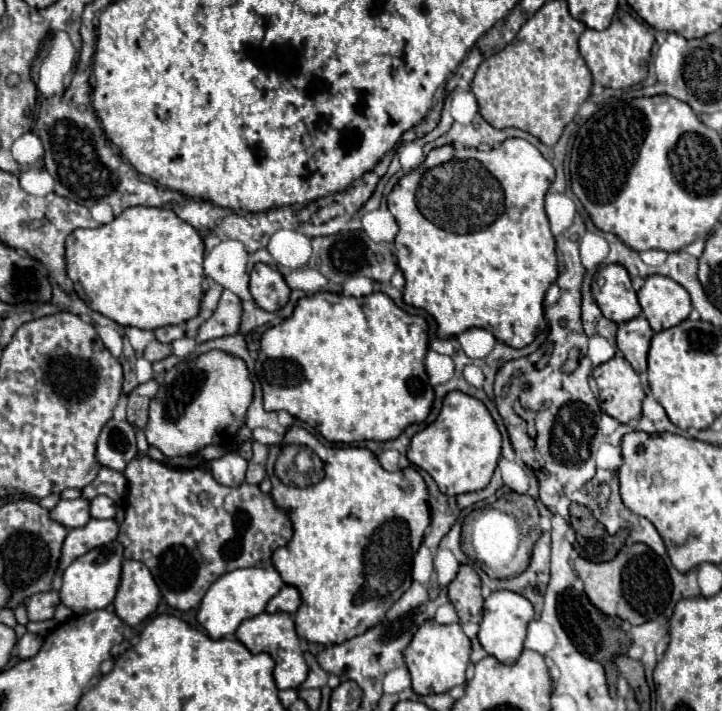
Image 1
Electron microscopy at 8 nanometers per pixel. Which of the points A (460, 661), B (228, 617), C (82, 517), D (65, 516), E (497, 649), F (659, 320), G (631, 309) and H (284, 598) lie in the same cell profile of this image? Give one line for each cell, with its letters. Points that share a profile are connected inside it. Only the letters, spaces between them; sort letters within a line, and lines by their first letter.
A
B
C D
E
F
G
H

